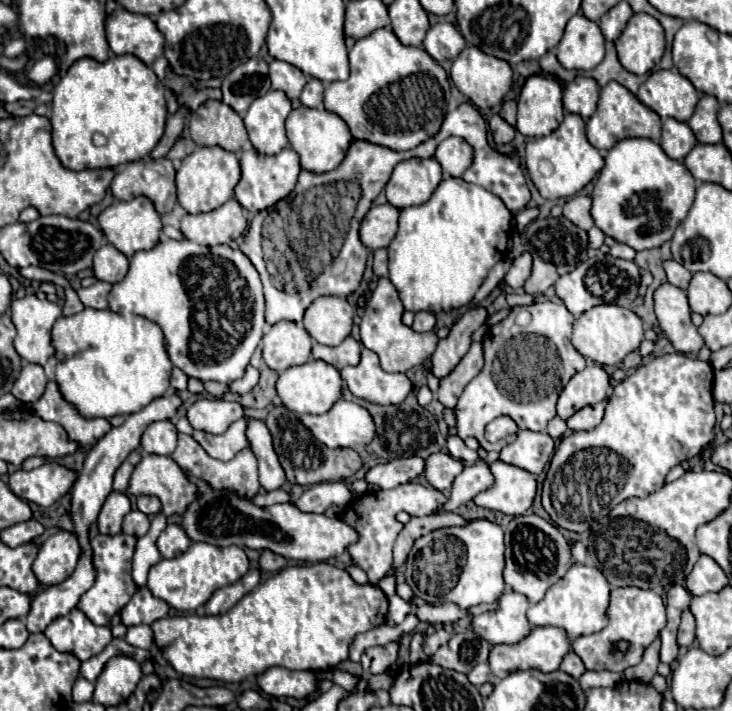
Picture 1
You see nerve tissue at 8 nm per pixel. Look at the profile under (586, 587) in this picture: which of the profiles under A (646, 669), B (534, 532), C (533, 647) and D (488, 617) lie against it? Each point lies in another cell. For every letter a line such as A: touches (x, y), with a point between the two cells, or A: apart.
A: apart
B: touches (552, 585)
C: touches (557, 627)
D: touches (526, 615)

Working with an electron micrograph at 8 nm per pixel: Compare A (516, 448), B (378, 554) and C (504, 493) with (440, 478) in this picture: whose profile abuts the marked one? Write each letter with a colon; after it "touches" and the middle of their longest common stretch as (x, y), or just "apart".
A: apart
B: touches (439, 489)
C: apart

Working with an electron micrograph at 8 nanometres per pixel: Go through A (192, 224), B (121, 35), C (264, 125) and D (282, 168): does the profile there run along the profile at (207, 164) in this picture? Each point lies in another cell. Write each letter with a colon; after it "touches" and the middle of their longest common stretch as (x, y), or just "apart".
A: touches (211, 210)
B: apart
C: apart
D: touches (240, 175)

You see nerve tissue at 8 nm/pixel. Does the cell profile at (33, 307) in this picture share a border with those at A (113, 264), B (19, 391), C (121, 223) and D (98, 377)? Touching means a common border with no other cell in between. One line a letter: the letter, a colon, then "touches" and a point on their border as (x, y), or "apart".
A: apart
B: touches (36, 363)
C: apart
D: touches (51, 338)

